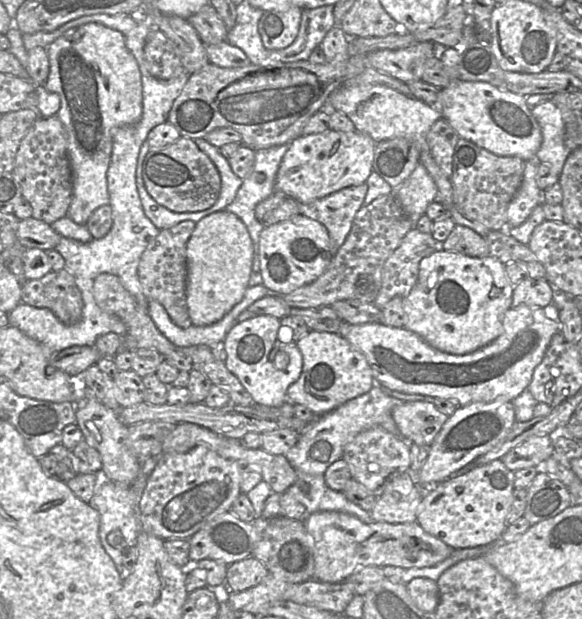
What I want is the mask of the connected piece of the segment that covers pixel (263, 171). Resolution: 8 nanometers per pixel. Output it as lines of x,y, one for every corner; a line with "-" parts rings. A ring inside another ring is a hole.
288,143
266,149
256,150
254,168
252,173
243,180
242,185
239,188
233,202
225,208
226,210
237,215
242,220
242,222
246,225
250,237
253,241
254,256
252,272
249,278
249,286
263,284
259,263
259,237
262,230
264,229
264,225
257,220
255,216
255,208
260,202
267,199
275,191
275,180
278,169
284,155
286,154
290,146
291,144

